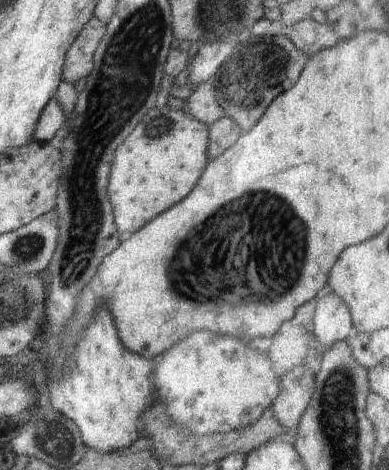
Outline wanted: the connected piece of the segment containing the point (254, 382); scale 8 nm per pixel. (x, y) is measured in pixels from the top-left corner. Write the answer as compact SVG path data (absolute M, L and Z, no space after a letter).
M196 332L174 344L162 354L150 378L158 398L166 404L168 414L182 429L188 428L202 436L238 430L256 422L280 394L280 375L272 368L268 356L252 348L248 342L242 342L234 336L220 336L214 332Z

